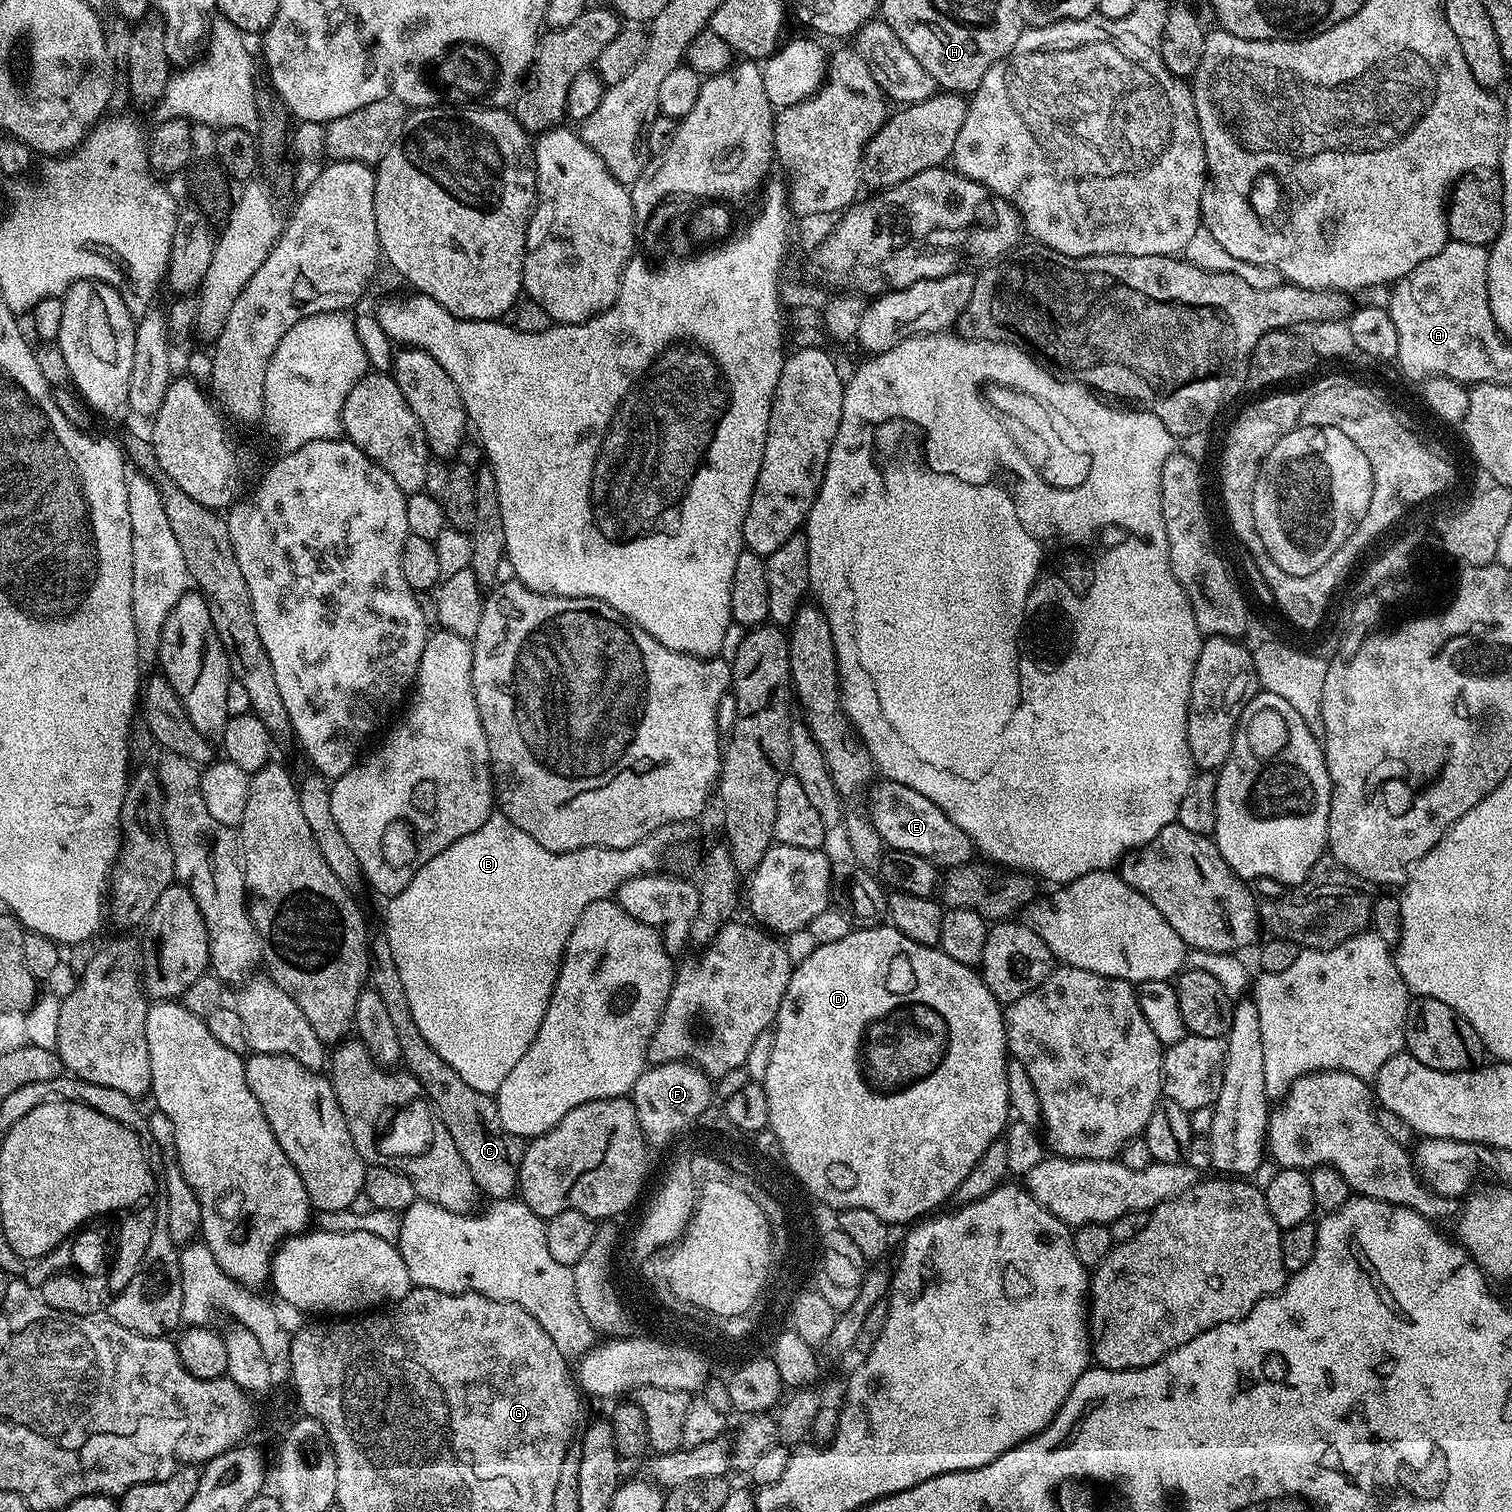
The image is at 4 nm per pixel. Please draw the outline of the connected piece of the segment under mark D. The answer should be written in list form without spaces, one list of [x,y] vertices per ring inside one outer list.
[[[881,926],[878,928],[862,928],[857,927],[855,930],[846,934],[846,938],[838,938],[838,942],[826,942],[825,944],[816,944],[813,952],[805,958],[804,961],[797,963],[792,969],[792,977],[786,986],[786,994],[780,1003],[780,1009],[774,1021],[774,1031],[772,1036],[772,1053],[768,1056],[768,1065],[764,1068],[764,1078],[762,1077],[762,1085],[766,1094],[766,1106],[768,1107],[768,1125],[769,1129],[780,1132],[780,1141],[785,1151],[788,1152],[788,1158],[792,1169],[795,1173],[803,1177],[808,1187],[809,1197],[821,1200],[824,1204],[829,1204],[835,1210],[843,1210],[845,1208],[861,1208],[862,1210],[874,1210],[874,1214],[878,1214],[878,1218],[882,1218],[889,1226],[896,1224],[911,1225],[913,1222],[919,1221],[921,1218],[927,1217],[929,1214],[935,1213],[949,1199],[955,1197],[956,1191],[962,1185],[963,1179],[970,1174],[975,1164],[982,1154],[986,1153],[990,1144],[1003,1137],[1010,1123],[1010,1109],[1008,1107],[1008,1091],[1006,1090],[1006,1066],[1010,1059],[1008,1050],[1008,1039],[1006,1038],[1006,1026],[1004,1025],[1004,1008],[999,1000],[994,998],[994,994],[990,994],[990,990],[986,986],[983,975],[976,968],[966,966],[962,962],[954,962],[954,958],[950,958],[950,954],[946,954],[940,947],[931,944],[919,944],[914,942],[914,938],[906,938],[906,934],[902,934],[891,926]]]

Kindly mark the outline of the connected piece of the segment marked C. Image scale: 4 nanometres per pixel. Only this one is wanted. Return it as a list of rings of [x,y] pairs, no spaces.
[[[373,935],[370,940],[370,963],[368,966],[371,991],[382,998],[386,1011],[398,1033],[398,1046],[403,1067],[412,1073],[414,1078],[424,1087],[424,1095],[428,1097],[435,1113],[446,1126],[450,1138],[454,1138],[454,1146],[458,1146],[458,1154],[462,1154],[462,1162],[470,1170],[477,1189],[484,1192],[492,1200],[509,1199],[517,1191],[516,1173],[520,1159],[524,1153],[521,1137],[510,1134],[502,1126],[498,1118],[495,1099],[487,1092],[474,1090],[474,1086],[466,1086],[462,1078],[438,1054],[414,1026],[414,1018],[410,1014],[410,1002],[406,998],[406,989],[402,986],[402,978],[398,978],[398,966],[394,966],[394,954],[390,954],[390,942],[387,935]]]

